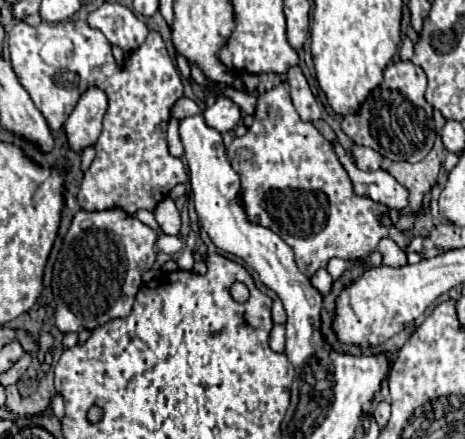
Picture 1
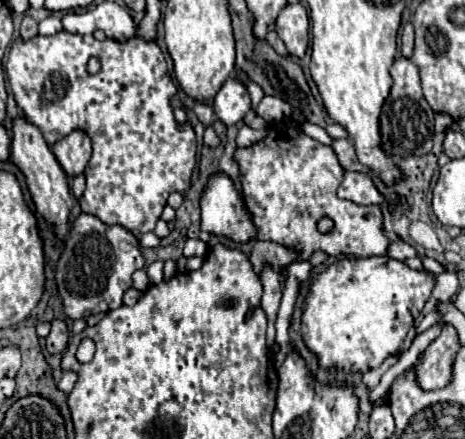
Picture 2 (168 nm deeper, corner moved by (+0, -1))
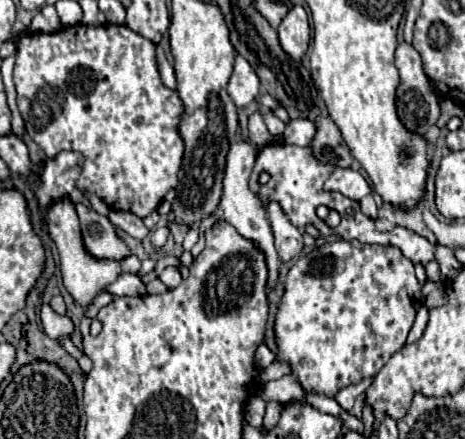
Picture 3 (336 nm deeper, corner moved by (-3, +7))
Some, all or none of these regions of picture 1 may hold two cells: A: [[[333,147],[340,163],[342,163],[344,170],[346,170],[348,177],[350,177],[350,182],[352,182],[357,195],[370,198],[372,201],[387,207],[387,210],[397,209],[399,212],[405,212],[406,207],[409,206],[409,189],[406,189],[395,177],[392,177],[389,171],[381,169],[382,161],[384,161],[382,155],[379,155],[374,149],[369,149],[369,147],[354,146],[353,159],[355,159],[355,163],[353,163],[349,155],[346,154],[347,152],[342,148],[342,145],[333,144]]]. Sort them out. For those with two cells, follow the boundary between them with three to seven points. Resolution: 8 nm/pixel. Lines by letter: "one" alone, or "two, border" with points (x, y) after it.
A: two, border (355, 163), (362, 170), (380, 168)

